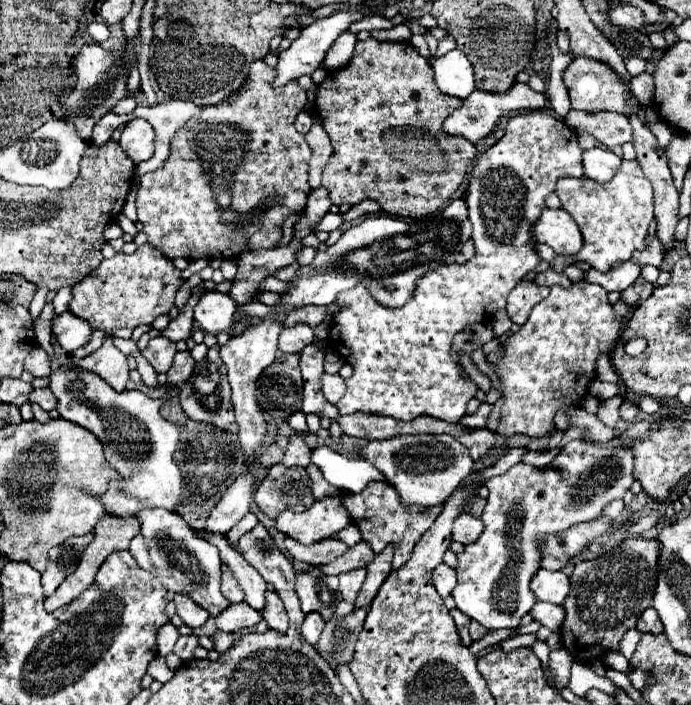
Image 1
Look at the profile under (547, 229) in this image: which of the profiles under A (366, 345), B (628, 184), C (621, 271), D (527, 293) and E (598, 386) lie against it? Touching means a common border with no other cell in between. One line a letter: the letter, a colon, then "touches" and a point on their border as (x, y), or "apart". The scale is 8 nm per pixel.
A: touches (534, 224)
B: touches (580, 233)
C: apart
D: apart
E: apart

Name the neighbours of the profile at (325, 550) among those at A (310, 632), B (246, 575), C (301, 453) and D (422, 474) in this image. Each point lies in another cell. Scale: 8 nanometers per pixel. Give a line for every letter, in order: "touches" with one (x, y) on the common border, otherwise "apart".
A: apart
B: apart
C: apart
D: apart

